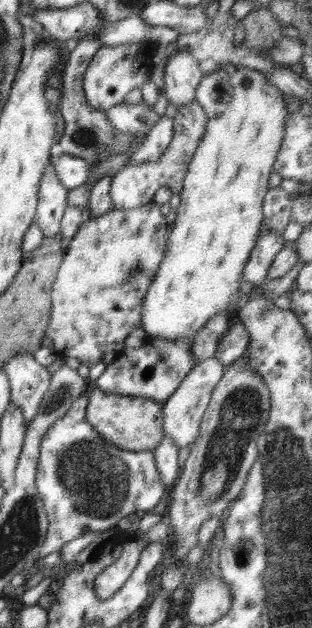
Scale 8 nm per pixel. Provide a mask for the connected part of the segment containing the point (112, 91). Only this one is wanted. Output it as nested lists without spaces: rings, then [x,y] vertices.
[[[147,41],[99,47],[83,74],[82,89],[87,103],[99,111],[106,112],[121,104],[133,89],[143,87],[151,79],[151,51],[151,45]]]

